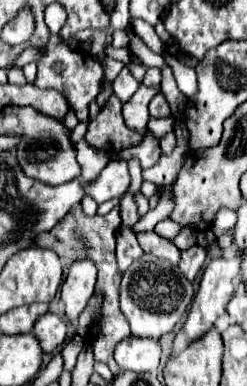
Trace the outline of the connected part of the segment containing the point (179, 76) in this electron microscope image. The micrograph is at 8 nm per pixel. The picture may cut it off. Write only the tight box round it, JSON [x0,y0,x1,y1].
[162,48,196,96]

